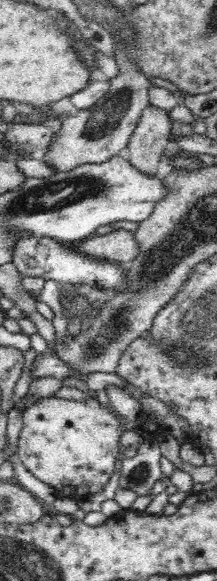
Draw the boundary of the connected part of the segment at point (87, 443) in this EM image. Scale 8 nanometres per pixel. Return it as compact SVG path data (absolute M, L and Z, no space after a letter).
M93 394L87 402L58 398L53 395L40 398L22 412L24 426L17 443L18 456L36 479L55 489L57 497L70 497L79 501L86 496L100 493L115 472L118 460L121 459L117 444L125 432L124 425L127 420L126 417L115 415L117 411L111 413L106 408L101 408Z

